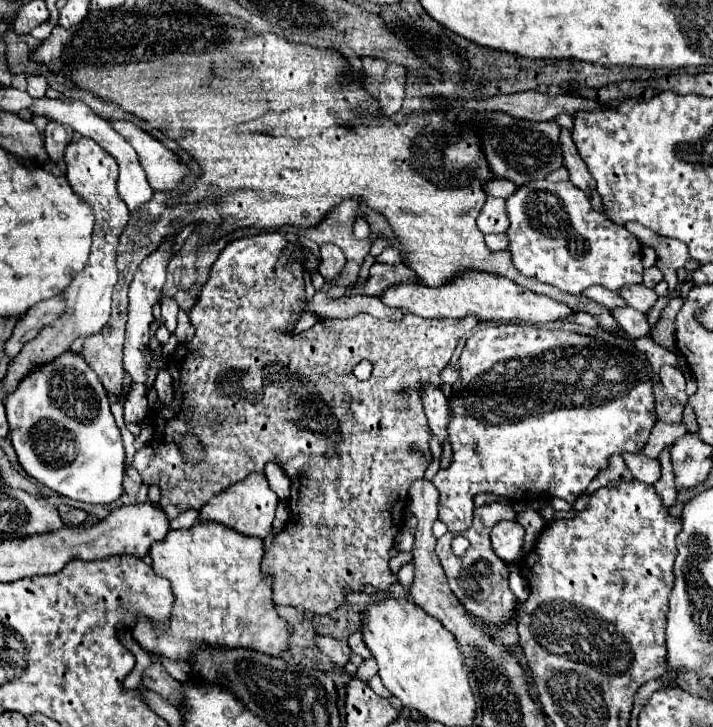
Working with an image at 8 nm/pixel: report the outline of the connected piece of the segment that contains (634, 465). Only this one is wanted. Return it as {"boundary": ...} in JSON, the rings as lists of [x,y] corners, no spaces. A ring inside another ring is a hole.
{"boundary":[[[624,453],[622,457],[636,481],[652,485],[660,479],[660,461],[658,459],[650,459],[644,453]]]}

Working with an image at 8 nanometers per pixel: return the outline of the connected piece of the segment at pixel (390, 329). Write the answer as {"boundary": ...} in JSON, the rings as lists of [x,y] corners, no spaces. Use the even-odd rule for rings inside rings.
{"boundary":[[[274,231],[274,233],[260,233],[260,235],[236,239],[224,247],[224,251],[220,253],[218,261],[214,263],[214,267],[210,271],[208,283],[202,287],[200,299],[196,301],[194,309],[190,311],[192,325],[196,327],[196,335],[194,335],[192,343],[178,345],[178,349],[168,359],[168,363],[170,363],[168,373],[172,375],[174,389],[176,389],[174,405],[162,407],[162,411],[156,411],[156,415],[152,415],[154,417],[154,421],[152,421],[154,423],[154,437],[150,439],[148,447],[140,449],[134,455],[132,465],[134,465],[134,469],[138,469],[144,483],[148,483],[148,485],[158,483],[162,487],[160,505],[164,507],[166,515],[170,519],[174,519],[178,513],[182,513],[186,509],[200,509],[202,505],[206,505],[214,495],[218,495],[226,487],[246,479],[246,475],[250,475],[250,473],[264,471],[264,465],[268,461],[276,461],[284,469],[284,473],[290,477],[292,487],[290,487],[290,499],[288,499],[290,525],[286,525],[284,531],[274,537],[272,549],[262,561],[262,567],[266,571],[270,571],[270,575],[274,577],[274,591],[272,591],[274,605],[290,605],[290,607],[296,607],[300,611],[330,613],[346,601],[346,595],[342,593],[344,587],[350,587],[352,591],[360,591],[364,585],[372,585],[378,591],[388,591],[390,585],[394,585],[398,581],[398,577],[388,567],[390,549],[394,547],[396,535],[400,533],[400,529],[404,527],[404,521],[406,521],[404,517],[406,517],[408,489],[410,489],[412,481],[424,477],[424,471],[428,469],[428,465],[432,461],[432,453],[430,453],[432,431],[428,427],[428,417],[426,417],[424,407],[422,407],[422,389],[426,385],[434,385],[434,387],[442,385],[440,371],[448,365],[448,361],[456,349],[458,339],[464,333],[472,331],[480,321],[478,321],[478,317],[422,319],[418,315],[406,315],[402,321],[382,321],[382,319],[374,319],[370,315],[356,315],[352,319],[322,319],[314,327],[310,327],[308,331],[292,335],[292,333],[288,333],[288,321],[294,313],[304,311],[306,293],[304,293],[302,263],[300,261],[286,261],[286,257],[282,257],[282,249],[286,249],[286,245],[288,245],[286,237],[280,231]],[[364,359],[368,359],[374,367],[372,377],[368,381],[358,381],[352,371]],[[176,431],[182,435],[190,433],[190,435],[198,437],[198,441],[204,447],[204,457],[200,463],[186,461],[182,449],[176,445],[176,441],[172,437]]]}

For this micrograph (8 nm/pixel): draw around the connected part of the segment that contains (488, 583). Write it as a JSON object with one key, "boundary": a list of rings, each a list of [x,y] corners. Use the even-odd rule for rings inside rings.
{"boundary":[[[496,501],[496,503],[478,507],[474,511],[474,525],[462,533],[470,541],[470,547],[466,549],[462,557],[454,555],[450,549],[450,543],[454,537],[452,533],[446,533],[444,537],[436,541],[436,555],[442,561],[448,581],[468,581],[468,595],[472,595],[472,601],[468,599],[468,611],[476,615],[480,621],[490,621],[490,625],[504,625],[506,621],[510,621],[510,617],[516,615],[514,609],[518,607],[518,601],[514,601],[514,593],[510,593],[510,585],[508,585],[508,577],[510,577],[508,565],[496,557],[490,545],[492,527],[502,519],[514,519],[514,517],[516,517],[516,511],[506,503]]]}

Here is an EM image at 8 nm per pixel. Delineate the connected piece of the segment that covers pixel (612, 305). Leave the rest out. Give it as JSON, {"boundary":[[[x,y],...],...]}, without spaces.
{"boundary":[[[590,287],[586,289],[582,295],[586,295],[588,299],[594,299],[596,303],[602,303],[604,307],[608,309],[620,309],[620,307],[626,307],[626,303],[622,301],[622,297],[618,293],[612,293],[608,289],[602,289],[602,287]]]}

